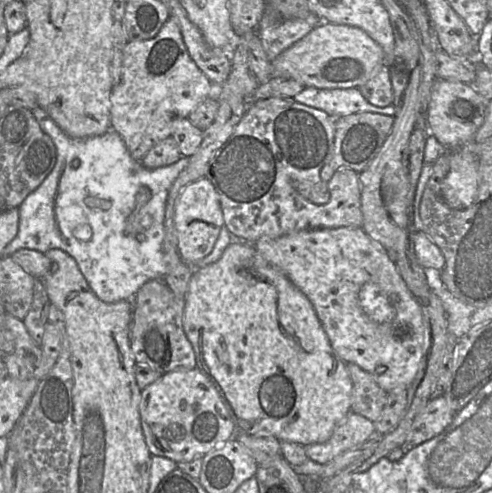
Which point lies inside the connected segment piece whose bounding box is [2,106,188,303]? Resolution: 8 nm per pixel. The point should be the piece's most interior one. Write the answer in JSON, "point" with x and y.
{"point":[101,206]}

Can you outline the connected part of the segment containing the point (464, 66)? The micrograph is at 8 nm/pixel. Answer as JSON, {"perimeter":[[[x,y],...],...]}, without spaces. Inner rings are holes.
{"perimeter":[[[442,50],[435,52],[435,74],[438,80],[453,80],[473,84],[476,68],[469,57],[452,57]]]}

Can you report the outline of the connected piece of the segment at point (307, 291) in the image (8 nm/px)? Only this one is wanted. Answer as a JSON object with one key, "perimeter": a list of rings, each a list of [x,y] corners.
{"perimeter":[[[353,227],[303,230],[279,238],[263,237],[251,244],[307,296],[339,358],[369,373],[387,393],[412,383],[423,356],[422,310],[384,247]]]}

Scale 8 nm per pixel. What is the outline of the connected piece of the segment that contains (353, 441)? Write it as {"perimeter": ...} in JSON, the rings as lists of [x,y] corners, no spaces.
{"perimeter":[[[351,412],[326,442],[304,446],[305,452],[307,457],[314,462],[327,464],[341,453],[365,443],[375,433],[374,422]]]}

